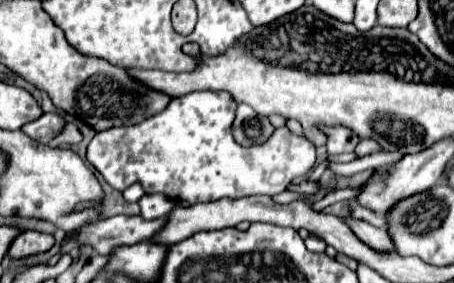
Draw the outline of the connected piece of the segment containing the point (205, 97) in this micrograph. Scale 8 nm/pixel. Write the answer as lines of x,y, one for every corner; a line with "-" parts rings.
192,92
180,98
172,98
168,108
148,122
136,126
120,126
112,130
98,132
88,144
88,162
104,176
104,180
114,190
126,190
128,186
140,182
146,194
164,194
170,200
178,202
212,202
218,198
240,198
252,194
274,196
284,192
294,178
304,178
310,174
316,162
314,144
304,136
292,134
286,126
276,128
272,138
262,146
244,148
232,138
232,122
236,114
236,100
232,94
216,92

